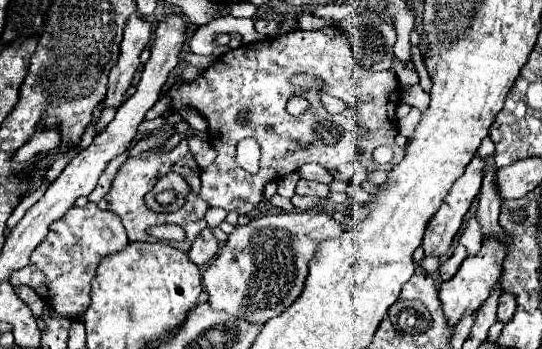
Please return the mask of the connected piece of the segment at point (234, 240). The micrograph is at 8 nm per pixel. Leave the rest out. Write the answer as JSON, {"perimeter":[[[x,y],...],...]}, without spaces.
{"perimeter":[[[321,211],[265,215],[251,219],[245,227],[235,227],[225,247],[219,249],[219,255],[203,271],[211,309],[225,311],[231,317],[245,317],[245,321],[253,321],[255,325],[277,317],[301,295],[317,245],[341,233],[343,227]]]}

